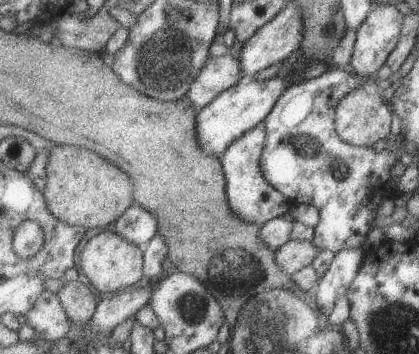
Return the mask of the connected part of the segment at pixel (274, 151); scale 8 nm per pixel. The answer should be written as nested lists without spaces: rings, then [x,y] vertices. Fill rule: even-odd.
[[[337,67],[289,87],[279,98],[269,116],[264,120],[267,129],[266,146],[262,159],[263,174],[267,182],[279,189],[291,204],[308,204],[320,210],[321,220],[315,228],[313,243],[317,247],[332,251],[335,255],[342,250],[361,248],[369,234],[369,220],[375,216],[377,206],[383,199],[397,197],[397,177],[389,176],[391,166],[397,162],[397,148],[375,152],[372,147],[358,147],[339,136],[336,112],[339,103],[352,92],[361,89],[367,79],[350,67]]]

